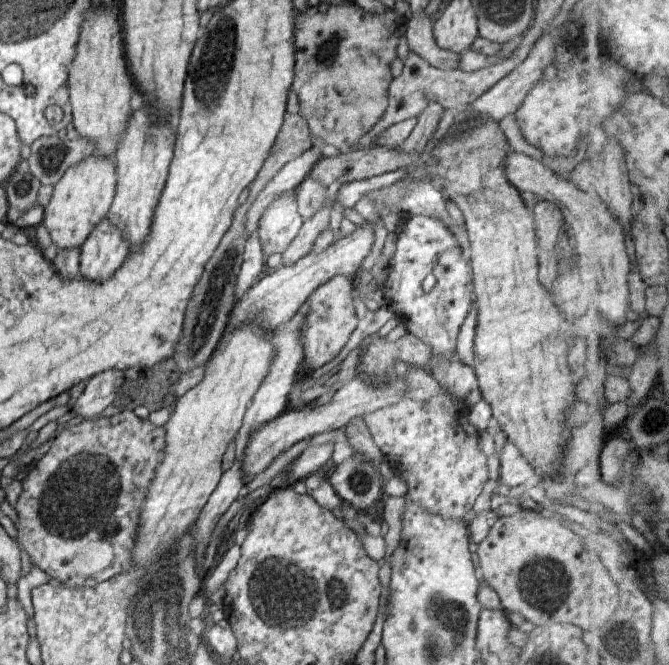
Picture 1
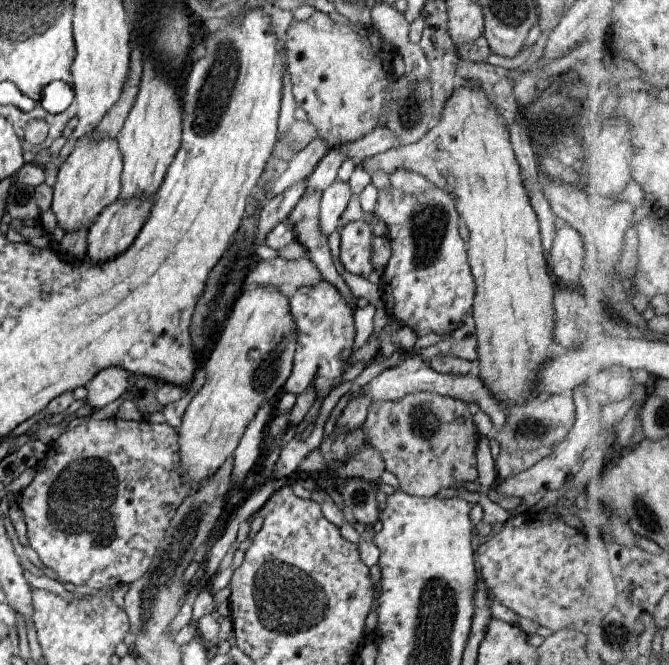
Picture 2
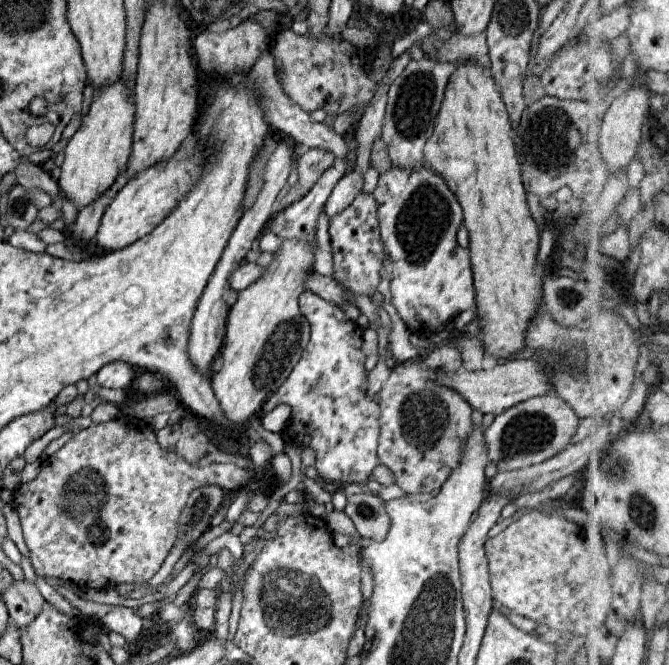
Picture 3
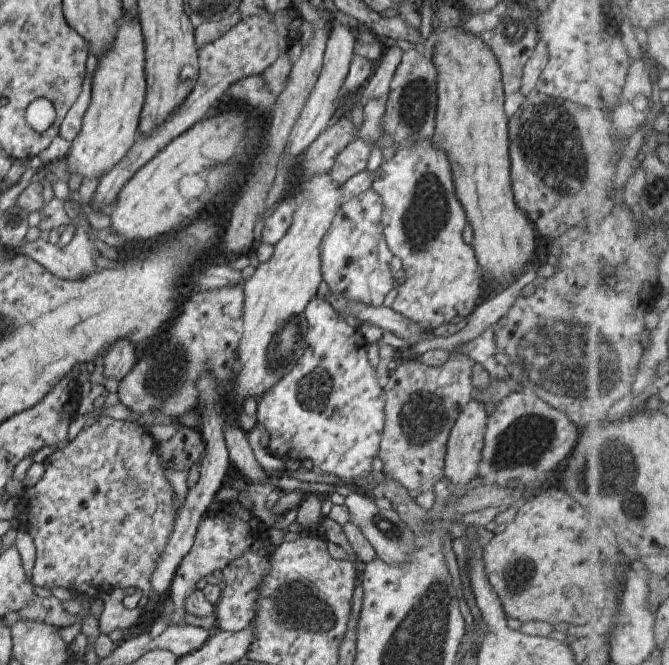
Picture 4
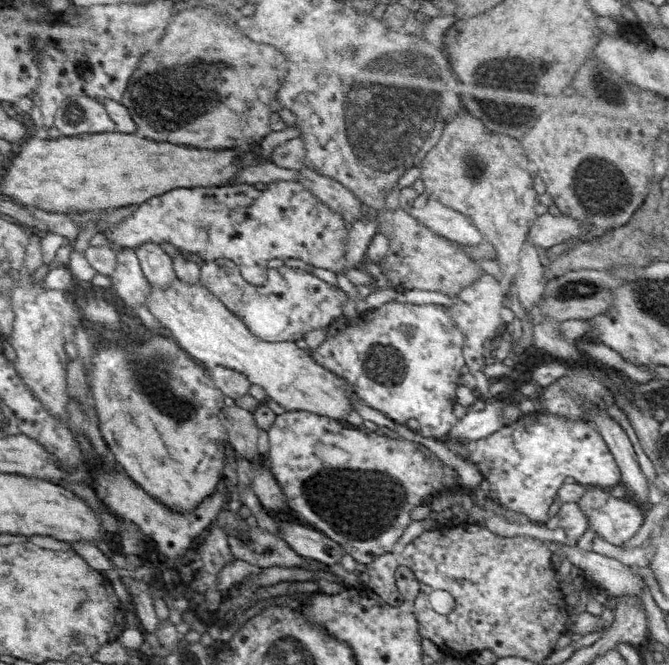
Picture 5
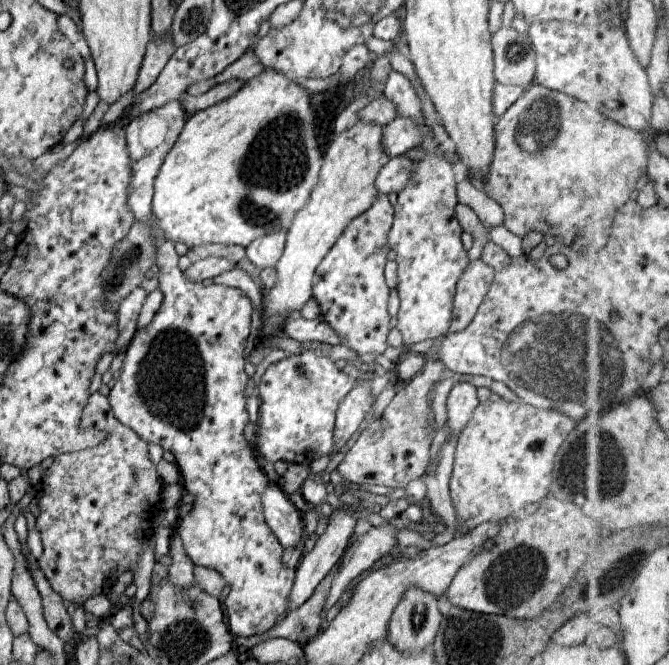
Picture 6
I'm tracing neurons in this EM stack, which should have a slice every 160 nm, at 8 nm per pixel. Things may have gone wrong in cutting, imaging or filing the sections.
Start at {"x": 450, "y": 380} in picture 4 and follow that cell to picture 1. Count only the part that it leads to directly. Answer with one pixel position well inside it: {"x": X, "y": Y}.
{"x": 429, "y": 442}

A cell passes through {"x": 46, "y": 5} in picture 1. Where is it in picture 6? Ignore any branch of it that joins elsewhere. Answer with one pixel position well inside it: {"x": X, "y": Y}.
{"x": 27, "y": 100}

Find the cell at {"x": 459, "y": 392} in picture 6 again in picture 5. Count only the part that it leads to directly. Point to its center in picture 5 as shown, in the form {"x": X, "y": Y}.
{"x": 451, "y": 224}

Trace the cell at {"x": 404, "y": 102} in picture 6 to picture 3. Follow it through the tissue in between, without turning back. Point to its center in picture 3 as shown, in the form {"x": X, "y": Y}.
{"x": 418, "y": 216}

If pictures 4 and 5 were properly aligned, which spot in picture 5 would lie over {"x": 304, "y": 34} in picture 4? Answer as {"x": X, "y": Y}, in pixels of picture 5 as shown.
{"x": 35, "y": 321}

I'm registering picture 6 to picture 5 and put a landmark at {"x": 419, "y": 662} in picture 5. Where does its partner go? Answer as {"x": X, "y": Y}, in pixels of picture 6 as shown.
{"x": 20, "y": 462}

